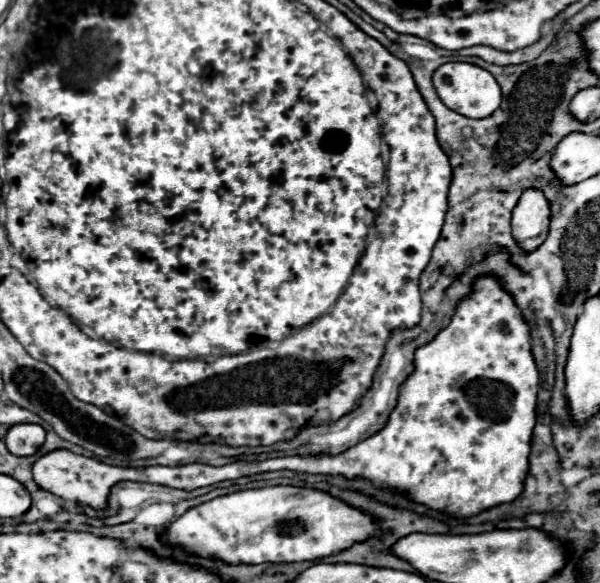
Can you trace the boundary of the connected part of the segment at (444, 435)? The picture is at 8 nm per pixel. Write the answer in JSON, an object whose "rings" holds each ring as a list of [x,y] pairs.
{"rings":[[[480,275],[472,283],[472,291],[462,297],[456,305],[456,313],[450,319],[450,325],[444,327],[430,343],[414,351],[414,371],[400,385],[398,403],[390,413],[386,425],[360,441],[358,445],[346,449],[338,455],[288,455],[274,457],[266,461],[234,461],[222,467],[190,463],[180,467],[114,467],[100,463],[96,459],[76,455],[68,449],[56,449],[42,455],[34,463],[34,481],[62,497],[68,503],[86,503],[94,509],[106,505],[110,487],[118,481],[146,481],[158,483],[174,489],[198,489],[214,485],[224,479],[238,479],[244,475],[256,475],[276,469],[292,469],[300,473],[324,473],[324,475],[344,475],[344,477],[364,477],[370,479],[376,487],[394,487],[406,491],[414,501],[424,503],[438,511],[448,511],[458,517],[476,515],[488,507],[508,503],[522,493],[524,477],[528,471],[528,453],[532,429],[536,425],[536,401],[538,401],[538,369],[532,357],[532,337],[530,325],[524,319],[514,297],[504,291],[496,275]]]}

